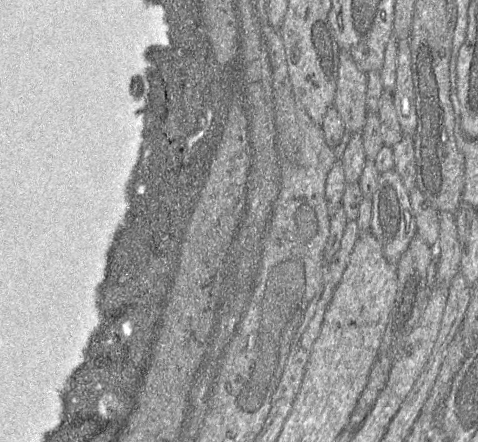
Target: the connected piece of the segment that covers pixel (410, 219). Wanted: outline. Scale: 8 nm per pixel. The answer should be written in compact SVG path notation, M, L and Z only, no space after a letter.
M395 169L380 173L378 186L371 201L372 217L370 231L381 244L385 258L397 265L401 255L416 236L417 228L409 198L409 191Z

